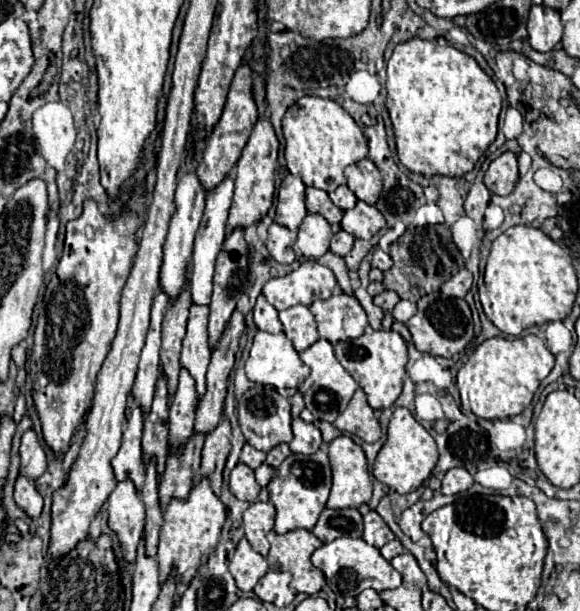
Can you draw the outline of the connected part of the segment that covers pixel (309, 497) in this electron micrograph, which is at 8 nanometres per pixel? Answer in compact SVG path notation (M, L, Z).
M324 450L316 454L290 454L278 468L274 478L268 484L270 502L276 506L276 534L286 534L296 528L312 530L320 512L326 508L326 500L330 494L332 474L328 454Z

